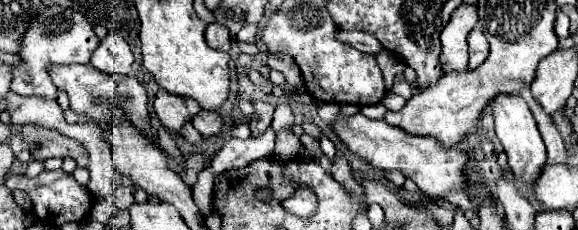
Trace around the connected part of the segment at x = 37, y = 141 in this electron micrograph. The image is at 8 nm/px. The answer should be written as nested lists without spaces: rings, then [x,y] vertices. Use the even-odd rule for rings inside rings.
[[[26,124],[22,136],[26,144],[38,146],[32,148],[36,158],[74,158],[80,168],[88,166],[88,150],[72,138],[60,136],[58,132],[50,132],[46,128],[36,128],[34,124]]]

